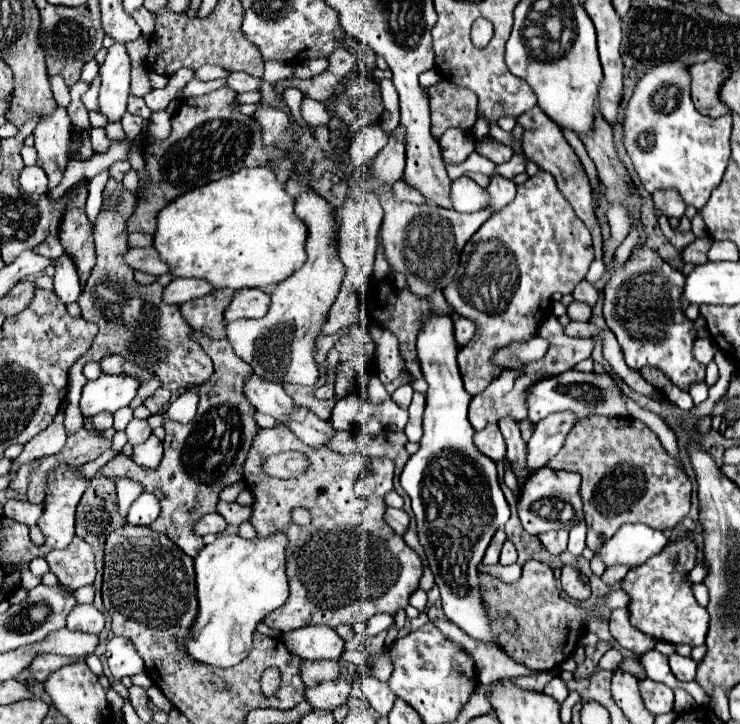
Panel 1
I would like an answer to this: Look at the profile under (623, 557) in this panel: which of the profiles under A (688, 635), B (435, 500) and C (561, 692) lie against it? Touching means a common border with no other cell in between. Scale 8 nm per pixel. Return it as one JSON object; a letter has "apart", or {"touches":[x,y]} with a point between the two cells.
{"A":{"touches":[650,556]},"B":"apart","C":"apart"}

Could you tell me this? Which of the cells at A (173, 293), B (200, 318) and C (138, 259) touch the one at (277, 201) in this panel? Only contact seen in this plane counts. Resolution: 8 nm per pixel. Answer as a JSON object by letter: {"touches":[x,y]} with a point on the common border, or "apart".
{"A":{"touches":[196,278]},"B":{"touches":[224,287]},"C":{"touches":[160,258]}}

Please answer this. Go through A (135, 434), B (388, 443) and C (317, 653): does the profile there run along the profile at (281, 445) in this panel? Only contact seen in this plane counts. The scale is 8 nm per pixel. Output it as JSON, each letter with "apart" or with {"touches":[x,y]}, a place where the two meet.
{"A":"apart","B":{"touches":[381,457]},"C":{"touches":[308,625]}}

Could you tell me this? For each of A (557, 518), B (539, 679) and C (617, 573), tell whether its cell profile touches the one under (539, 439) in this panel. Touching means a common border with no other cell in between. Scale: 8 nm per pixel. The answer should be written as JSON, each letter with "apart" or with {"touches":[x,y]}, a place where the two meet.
{"A":{"touches":[539,467]},"B":"apart","C":"apart"}

